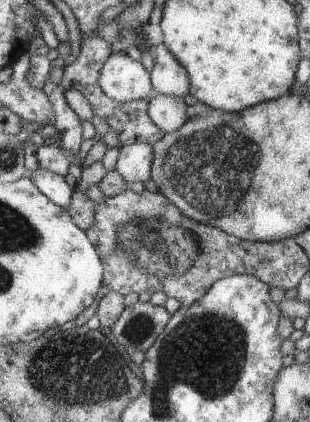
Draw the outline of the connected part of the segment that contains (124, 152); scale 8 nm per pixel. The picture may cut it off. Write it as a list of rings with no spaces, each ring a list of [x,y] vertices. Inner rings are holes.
[[[134,143],[120,149],[115,169],[122,175],[128,187],[134,182],[146,182],[151,178],[153,145]]]

